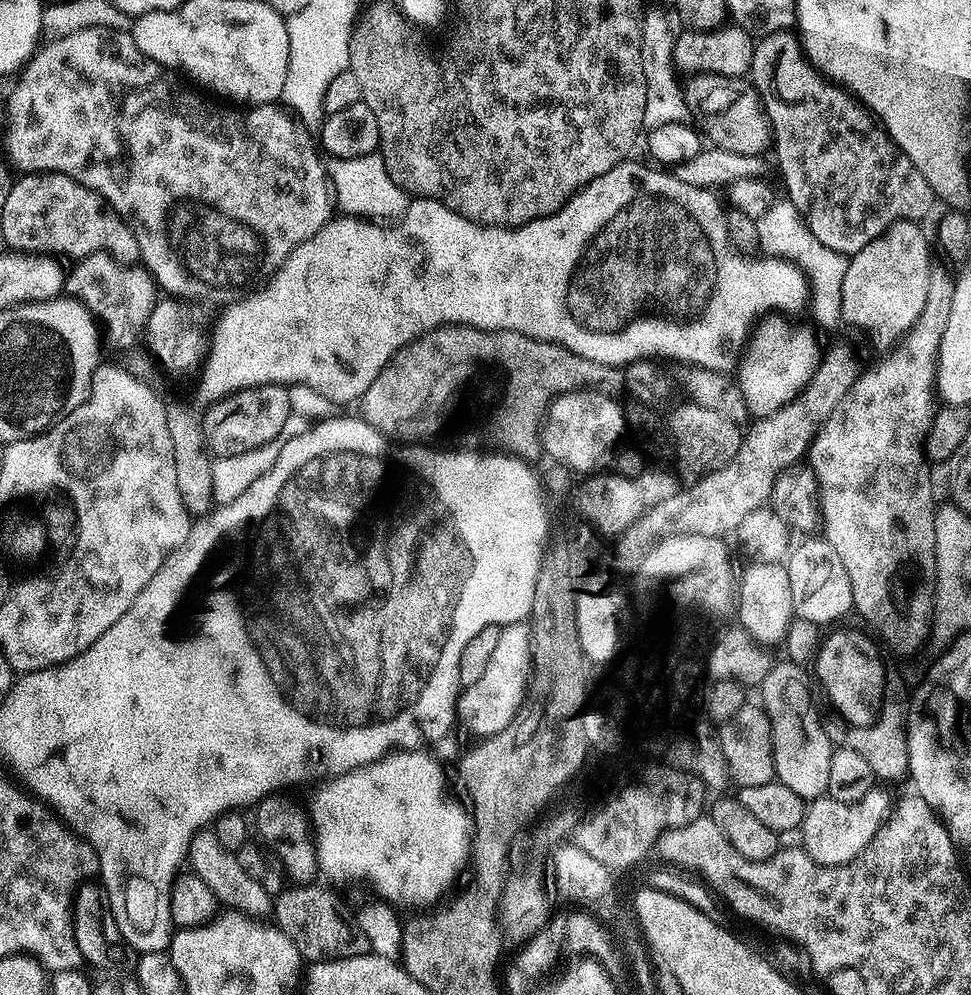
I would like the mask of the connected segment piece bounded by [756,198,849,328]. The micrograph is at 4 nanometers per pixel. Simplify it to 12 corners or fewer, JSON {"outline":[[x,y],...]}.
{"outline":[[786,198],[756,221],[763,255],[810,283],[810,312],[841,327],[849,257],[822,246]]}

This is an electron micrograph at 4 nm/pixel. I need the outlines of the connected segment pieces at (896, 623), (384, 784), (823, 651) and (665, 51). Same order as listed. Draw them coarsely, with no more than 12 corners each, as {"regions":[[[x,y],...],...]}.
{"regions":[[[953,281],[806,455],[855,615],[934,628],[922,447]],[[398,750],[310,804],[320,872],[393,905],[467,861],[444,768]],[[860,630],[821,641],[814,669],[852,728],[872,725],[886,664]],[[652,8],[640,21],[646,81],[643,129],[685,123],[676,82],[676,36],[668,16]]]}

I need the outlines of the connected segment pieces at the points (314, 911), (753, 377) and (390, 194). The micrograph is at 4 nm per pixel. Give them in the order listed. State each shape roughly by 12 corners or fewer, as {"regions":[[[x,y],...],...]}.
{"regions":[[[288,886],[274,923],[305,961],[370,951],[328,888]],[[763,332],[738,383],[763,417],[799,396],[818,365],[808,332]],[[383,156],[332,158],[335,207],[369,222],[395,222],[409,193]]]}

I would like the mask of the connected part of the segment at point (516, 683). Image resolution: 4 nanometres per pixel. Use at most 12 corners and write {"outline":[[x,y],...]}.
{"outline":[[505,625],[486,672],[457,697],[479,739],[520,709],[531,672],[527,627]]}

